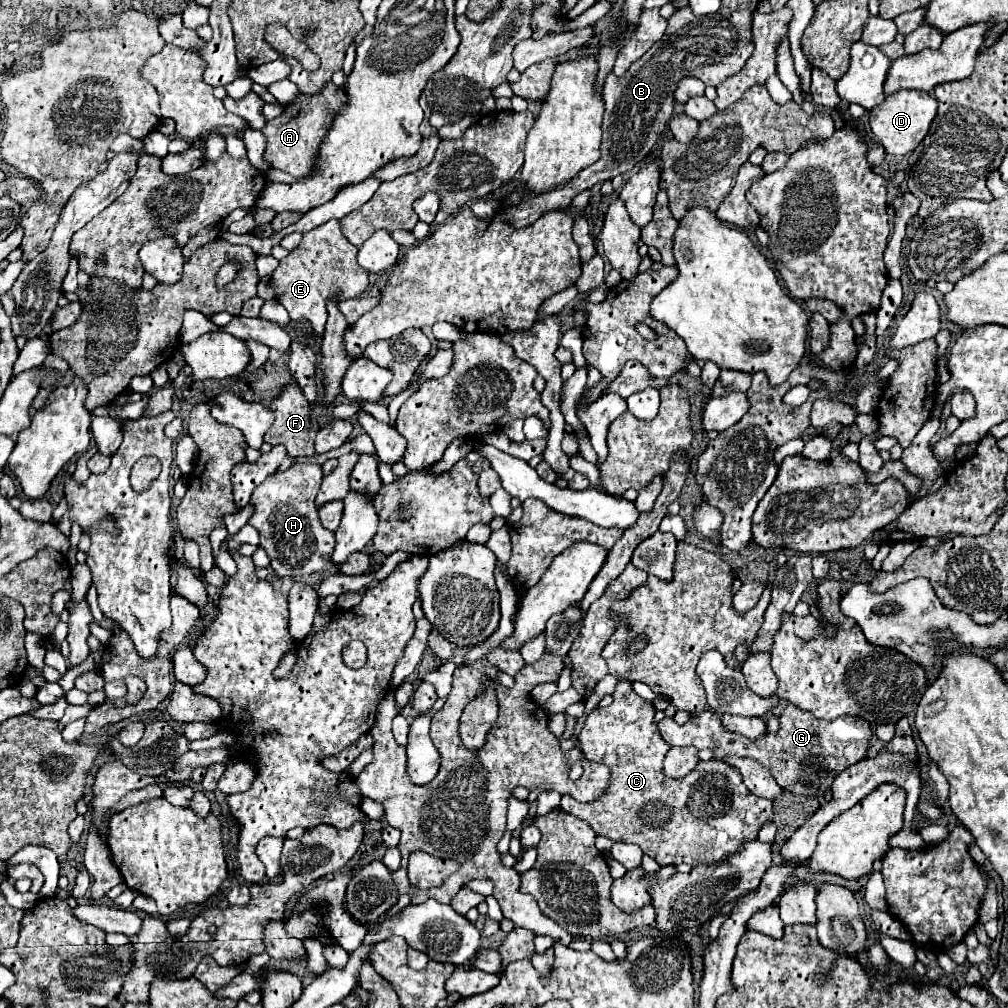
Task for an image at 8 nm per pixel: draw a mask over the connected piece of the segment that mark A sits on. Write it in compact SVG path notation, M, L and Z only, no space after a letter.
M331 81L325 83L321 93L317 95L297 93L297 97L289 105L285 105L283 113L277 119L267 121L267 125L261 129L267 139L265 161L269 163L269 167L285 171L295 179L303 179L303 175L307 177L309 171L313 169L313 161L315 161L313 157L319 153L319 143L325 139L331 127L335 115L333 111L339 111L339 107L345 105L345 99L347 99L345 91L333 85Z

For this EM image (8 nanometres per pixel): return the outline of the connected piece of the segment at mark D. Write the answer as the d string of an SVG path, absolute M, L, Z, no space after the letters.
M897 91L887 95L883 103L869 111L869 125L875 139L883 145L889 155L909 155L927 135L931 121L937 113L937 101L925 91Z

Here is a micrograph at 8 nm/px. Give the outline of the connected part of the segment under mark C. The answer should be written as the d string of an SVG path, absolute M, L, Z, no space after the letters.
M619 681L613 691L613 703L605 709L601 707L593 709L593 713L585 721L581 735L577 737L581 751L589 761L609 765L611 787L601 799L593 803L577 803L573 797L563 795L561 797L563 811L587 821L597 835L609 837L611 841L639 845L641 851L653 857L659 865L717 863L725 859L727 853L737 853L745 841L757 839L761 825L773 819L771 801L753 795L745 787L739 771L719 759L701 761L697 769L693 769L689 775L681 779L669 779L663 771L663 759L669 751L669 745L661 739L661 733L657 731L657 723L653 721L653 717L655 717L653 703L641 699L633 691L631 683Z

